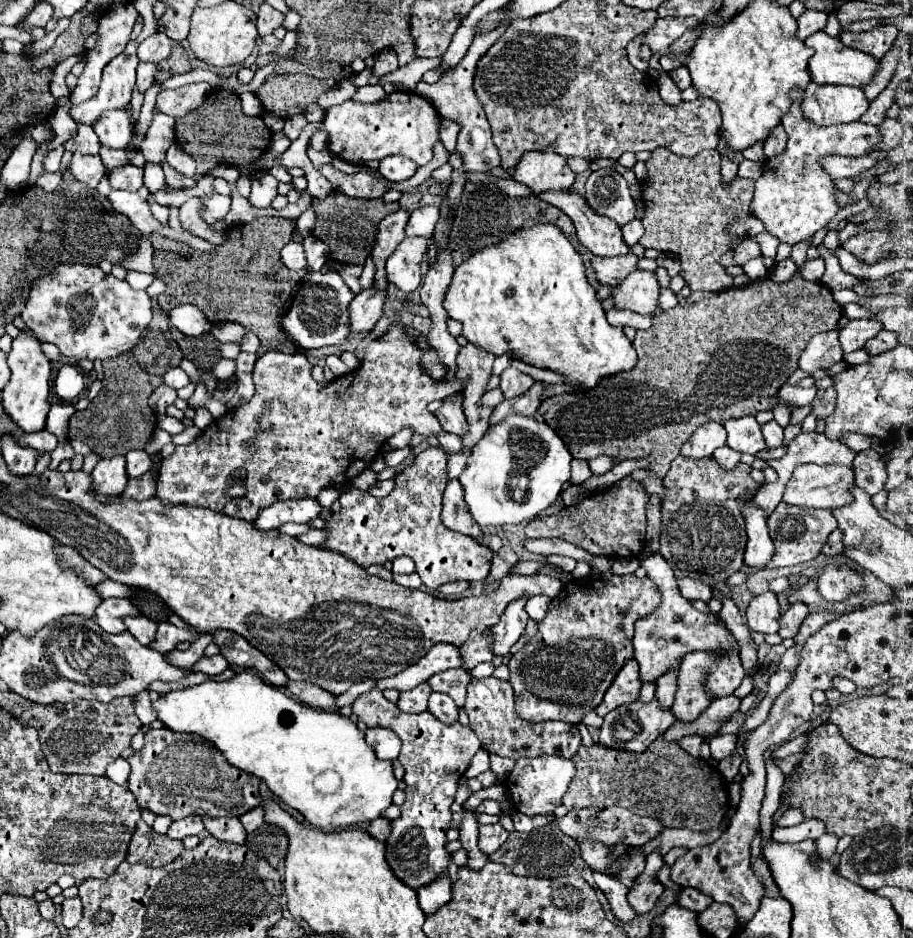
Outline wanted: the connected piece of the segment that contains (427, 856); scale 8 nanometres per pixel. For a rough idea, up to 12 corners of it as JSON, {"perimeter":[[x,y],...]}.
{"perimeter":[[377,689],[353,715],[403,741],[407,799],[387,861],[417,889],[447,871],[457,783],[481,749],[459,721]]}

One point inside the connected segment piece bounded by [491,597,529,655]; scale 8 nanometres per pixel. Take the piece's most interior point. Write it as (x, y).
(508, 630)

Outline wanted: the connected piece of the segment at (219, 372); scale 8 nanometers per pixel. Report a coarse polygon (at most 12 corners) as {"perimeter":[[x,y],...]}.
{"perimeter":[[223,359],[213,367],[217,379],[235,375],[235,359]]}

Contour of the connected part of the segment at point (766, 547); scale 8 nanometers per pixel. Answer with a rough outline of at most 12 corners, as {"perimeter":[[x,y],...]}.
{"perimeter":[[741,501],[747,531],[745,565],[763,569],[775,551],[767,515]]}

